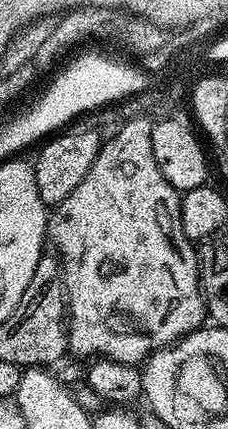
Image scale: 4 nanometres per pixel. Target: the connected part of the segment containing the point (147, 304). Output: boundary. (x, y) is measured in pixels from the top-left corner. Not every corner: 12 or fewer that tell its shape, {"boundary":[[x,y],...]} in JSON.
{"boundary":[[132,117],[55,206],[68,348],[139,366],[206,321],[181,190]]}

